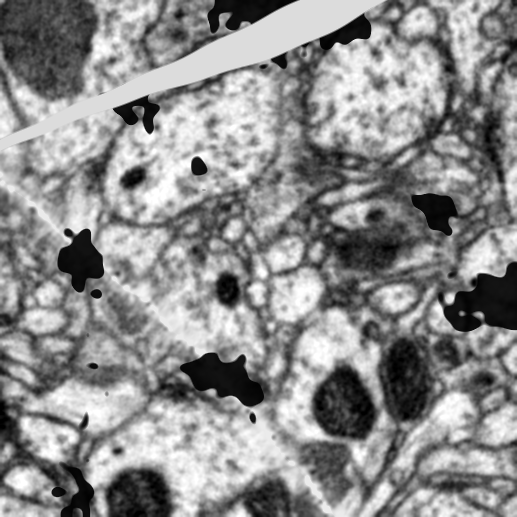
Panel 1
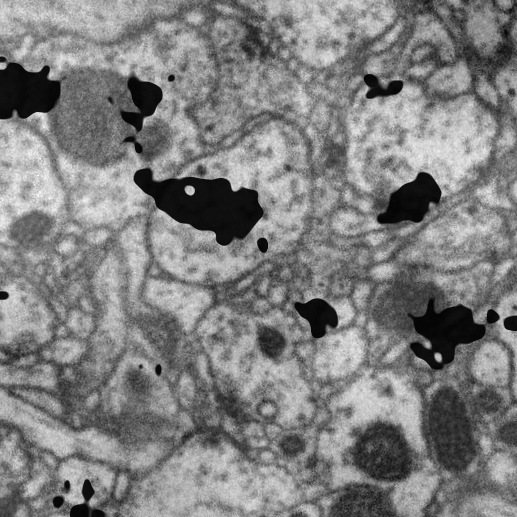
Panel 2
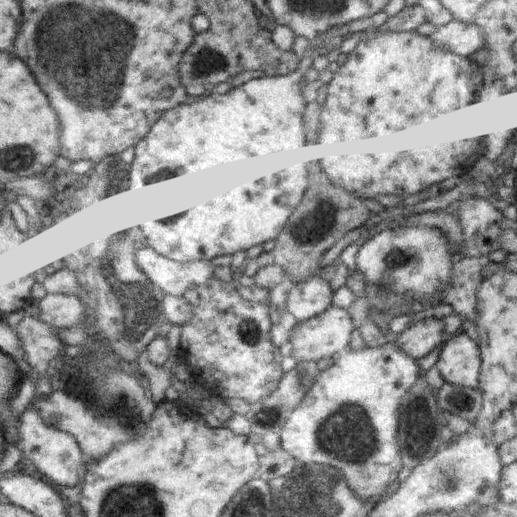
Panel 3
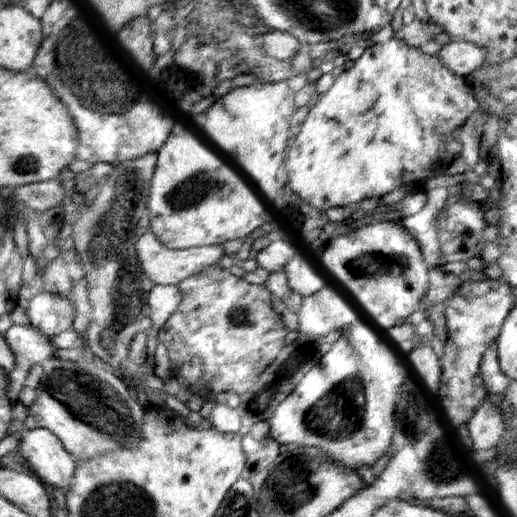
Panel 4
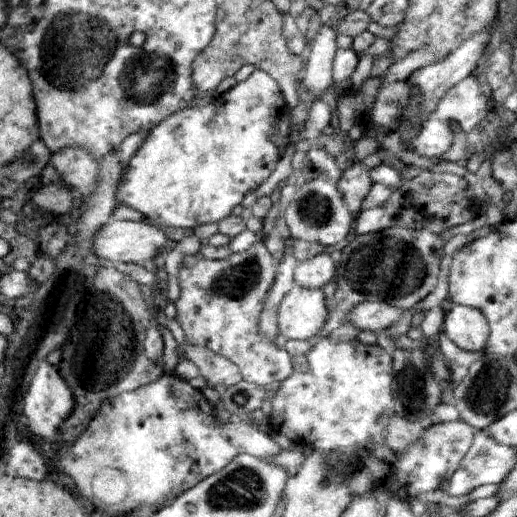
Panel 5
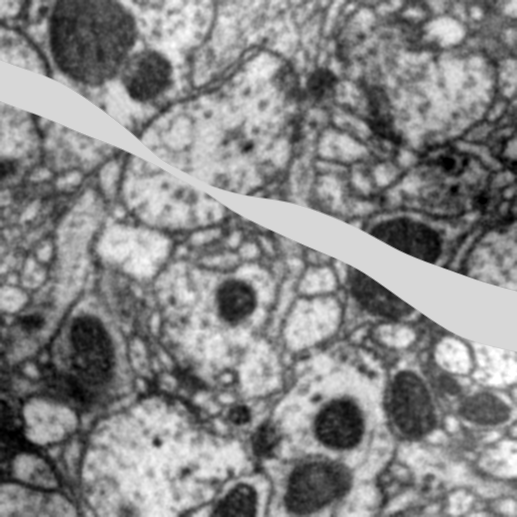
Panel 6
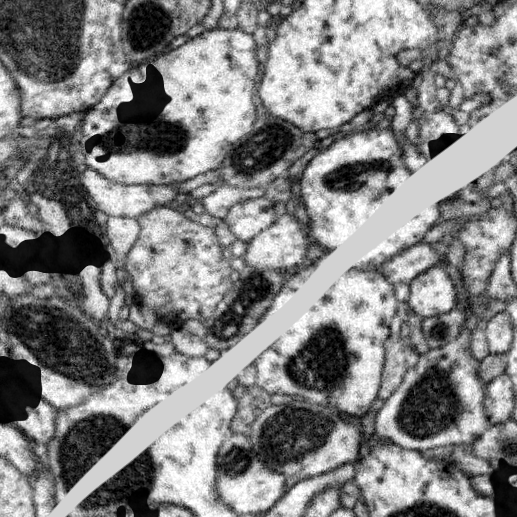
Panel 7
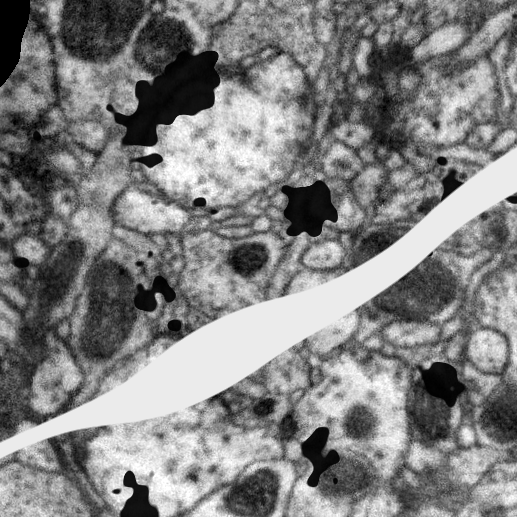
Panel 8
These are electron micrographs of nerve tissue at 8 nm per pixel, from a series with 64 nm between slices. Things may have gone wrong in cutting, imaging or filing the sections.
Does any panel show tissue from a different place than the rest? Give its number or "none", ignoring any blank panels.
none

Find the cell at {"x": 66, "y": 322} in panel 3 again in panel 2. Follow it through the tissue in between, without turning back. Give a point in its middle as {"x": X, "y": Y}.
{"x": 67, "y": 352}

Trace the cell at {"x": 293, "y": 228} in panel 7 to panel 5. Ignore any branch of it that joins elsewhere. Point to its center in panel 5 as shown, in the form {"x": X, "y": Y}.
{"x": 305, "y": 312}

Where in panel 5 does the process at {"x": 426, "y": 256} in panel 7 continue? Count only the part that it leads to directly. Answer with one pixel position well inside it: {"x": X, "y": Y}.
{"x": 368, "y": 316}

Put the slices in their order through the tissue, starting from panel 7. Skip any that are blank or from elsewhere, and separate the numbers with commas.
7, 4, 3, 1, 2, 6, 8, 5

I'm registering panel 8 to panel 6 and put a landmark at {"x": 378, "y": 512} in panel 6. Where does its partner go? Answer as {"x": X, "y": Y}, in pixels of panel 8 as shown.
{"x": 392, "y": 514}

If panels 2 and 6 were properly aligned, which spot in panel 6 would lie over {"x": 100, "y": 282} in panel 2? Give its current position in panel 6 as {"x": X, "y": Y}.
{"x": 64, "y": 229}

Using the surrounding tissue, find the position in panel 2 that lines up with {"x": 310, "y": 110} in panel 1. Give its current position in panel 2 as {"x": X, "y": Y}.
{"x": 343, "y": 161}

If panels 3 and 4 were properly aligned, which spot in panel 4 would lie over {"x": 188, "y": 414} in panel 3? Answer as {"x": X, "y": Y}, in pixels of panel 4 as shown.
{"x": 175, "y": 416}

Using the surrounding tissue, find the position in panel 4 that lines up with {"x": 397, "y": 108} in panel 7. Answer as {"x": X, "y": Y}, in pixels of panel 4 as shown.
{"x": 423, "y": 195}

